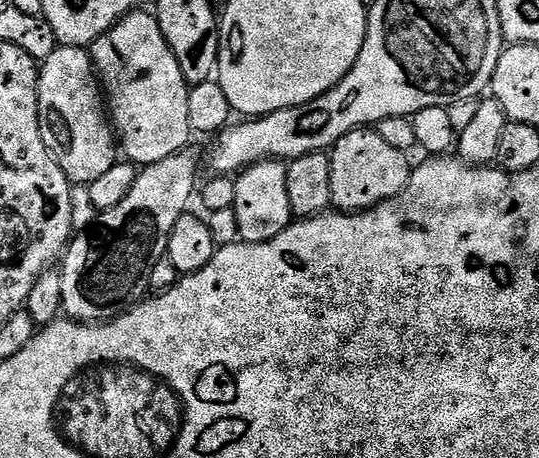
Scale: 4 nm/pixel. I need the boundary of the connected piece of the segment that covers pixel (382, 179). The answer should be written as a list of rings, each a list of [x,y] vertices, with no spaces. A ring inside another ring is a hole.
[[[357,127],[346,133],[330,148],[332,207],[340,213],[367,211],[369,207],[377,207],[382,201],[402,193],[414,170],[413,164],[408,164],[408,158],[405,152],[382,141],[375,129]]]

